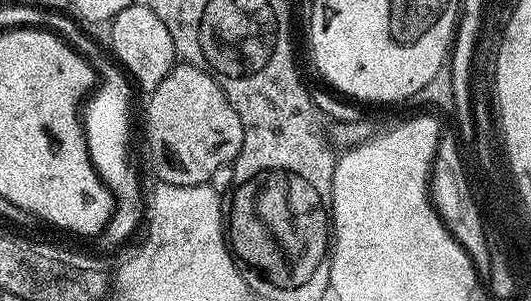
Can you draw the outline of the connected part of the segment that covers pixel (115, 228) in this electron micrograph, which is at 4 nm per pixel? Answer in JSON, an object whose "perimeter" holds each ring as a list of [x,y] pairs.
{"perimeter":[[[76,26],[70,34],[74,34],[73,38],[69,40],[72,48],[79,51],[92,63],[98,79],[94,93],[88,96],[82,108],[82,121],[91,162],[99,172],[100,178],[107,184],[108,190],[113,194],[114,211],[106,227],[106,235],[108,234],[112,243],[118,244],[133,234],[139,222],[141,225],[146,212],[140,180],[137,174],[132,172],[128,158],[130,150],[130,88],[132,89],[132,84],[115,57],[107,49],[100,50],[91,35],[80,38],[76,34]]]}

